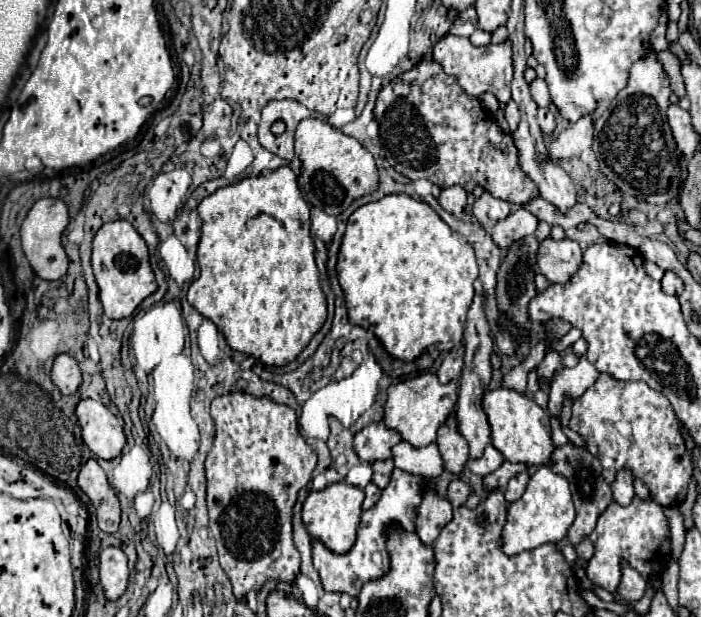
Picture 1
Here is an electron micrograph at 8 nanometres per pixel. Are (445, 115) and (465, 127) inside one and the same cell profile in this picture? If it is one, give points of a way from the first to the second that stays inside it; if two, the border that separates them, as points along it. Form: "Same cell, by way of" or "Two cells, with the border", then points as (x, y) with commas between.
Same cell, by way of (456, 119)

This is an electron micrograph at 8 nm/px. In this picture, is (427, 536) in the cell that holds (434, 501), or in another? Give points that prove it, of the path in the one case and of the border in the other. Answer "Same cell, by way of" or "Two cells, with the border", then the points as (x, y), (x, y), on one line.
Same cell, by way of (430, 524)

